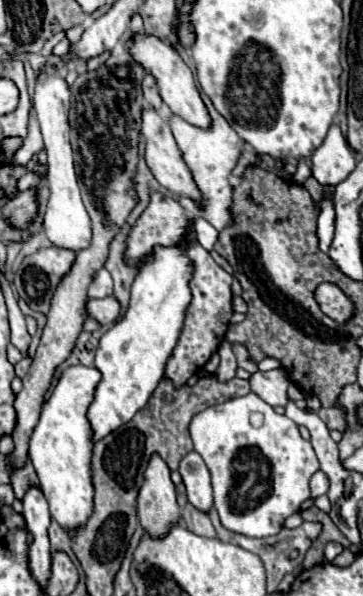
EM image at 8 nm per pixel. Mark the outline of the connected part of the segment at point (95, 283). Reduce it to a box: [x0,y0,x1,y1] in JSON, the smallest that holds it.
[89,269,113,297]

